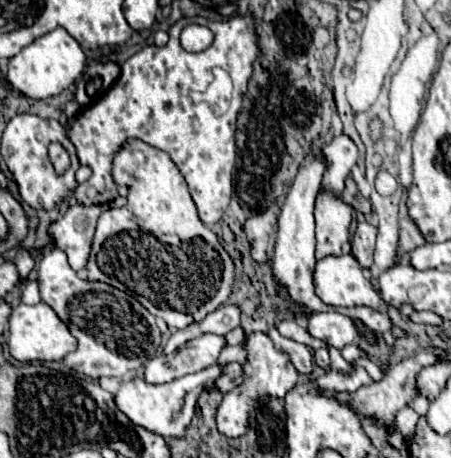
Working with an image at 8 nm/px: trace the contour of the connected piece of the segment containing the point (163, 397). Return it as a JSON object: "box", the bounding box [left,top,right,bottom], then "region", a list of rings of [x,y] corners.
{"box":[114,361,222,437],"region":[[[216,361],[210,367],[192,373],[192,375],[184,375],[176,381],[170,383],[162,383],[162,385],[150,385],[146,383],[142,377],[126,377],[120,381],[120,387],[114,395],[116,407],[136,425],[158,433],[162,437],[182,437],[184,429],[188,427],[192,415],[194,415],[194,407],[196,407],[196,399],[198,395],[206,389],[212,387],[214,381],[222,375],[222,365]]]}

